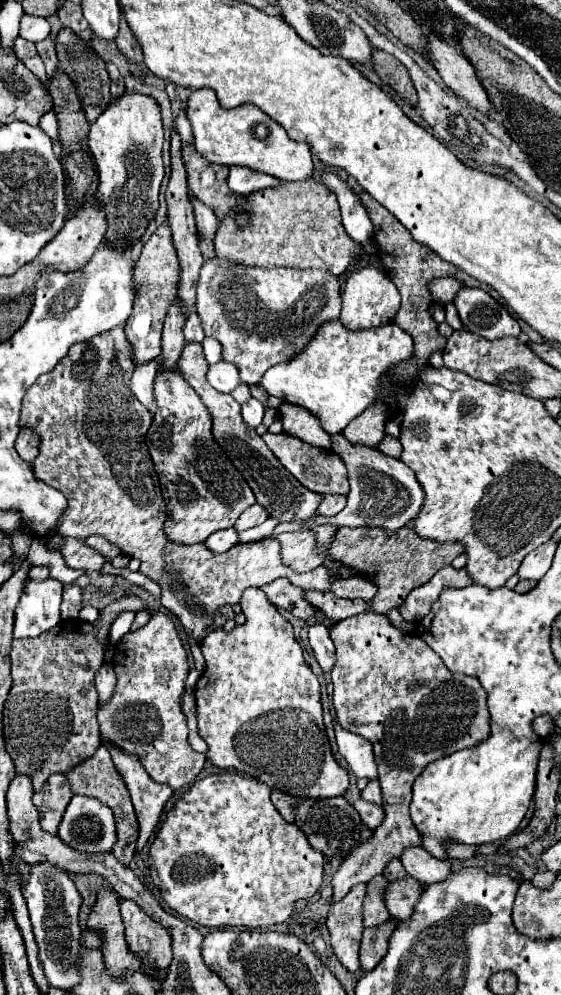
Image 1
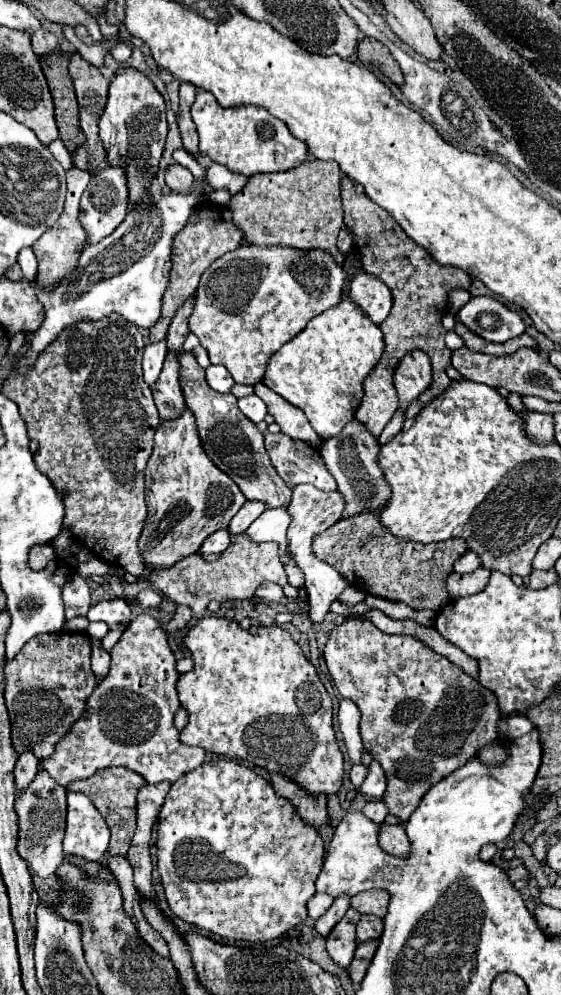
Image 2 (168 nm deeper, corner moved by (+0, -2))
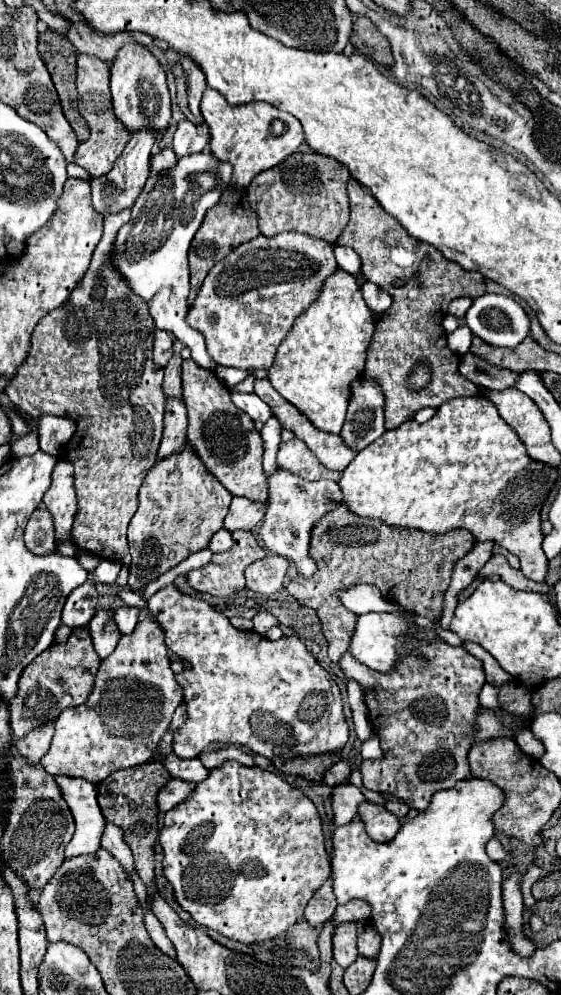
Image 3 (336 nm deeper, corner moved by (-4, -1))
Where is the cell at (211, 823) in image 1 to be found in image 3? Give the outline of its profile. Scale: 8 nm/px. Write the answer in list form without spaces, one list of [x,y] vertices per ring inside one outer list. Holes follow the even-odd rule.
[[[224,762],[218,768],[212,768],[208,778],[204,782],[198,782],[194,792],[188,794],[186,800],[182,800],[178,806],[174,806],[172,810],[168,810],[164,814],[164,824],[160,828],[160,846],[164,850],[164,876],[166,880],[172,884],[174,888],[174,898],[176,902],[200,924],[206,926],[210,930],[216,930],[232,940],[244,942],[244,944],[254,944],[254,942],[266,942],[272,940],[284,932],[288,932],[288,928],[292,928],[304,914],[308,900],[312,898],[312,894],[330,878],[330,858],[328,852],[324,848],[324,834],[322,834],[322,820],[320,814],[316,810],[316,806],[296,788],[292,788],[282,776],[262,770],[258,766],[244,766],[240,762]]]

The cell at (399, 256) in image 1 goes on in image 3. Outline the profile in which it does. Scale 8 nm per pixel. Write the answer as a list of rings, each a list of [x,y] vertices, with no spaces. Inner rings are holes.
[[[348,182],[350,196],[350,222],[344,228],[336,244],[350,246],[362,258],[362,274],[366,280],[386,290],[394,304],[384,312],[376,324],[376,332],[366,358],[366,380],[380,382],[386,398],[384,416],[386,430],[392,430],[408,420],[410,414],[422,408],[438,408],[450,398],[476,396],[478,386],[468,382],[458,370],[458,354],[446,344],[446,332],[442,320],[446,308],[454,298],[478,298],[486,294],[486,282],[480,272],[468,272],[462,266],[446,260],[434,246],[412,238],[402,224],[384,212],[376,198],[358,182]],[[418,360],[426,360],[432,366],[432,380],[422,394],[410,394],[406,376]]]

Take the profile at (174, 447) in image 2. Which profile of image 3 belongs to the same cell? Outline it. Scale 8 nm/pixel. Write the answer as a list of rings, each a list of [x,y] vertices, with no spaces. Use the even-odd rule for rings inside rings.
[[[186,442],[180,452],[158,460],[148,470],[140,486],[138,500],[138,512],[128,526],[128,542],[132,554],[128,586],[136,592],[186,560],[192,552],[208,548],[212,534],[218,532],[224,524],[232,494],[220,486],[220,480],[208,472],[190,442]]]

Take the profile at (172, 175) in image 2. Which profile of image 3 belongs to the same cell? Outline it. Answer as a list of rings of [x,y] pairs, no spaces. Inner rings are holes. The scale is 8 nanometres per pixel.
[[[166,148],[166,150],[160,150],[158,154],[154,154],[152,168],[156,168],[158,172],[162,172],[162,170],[170,170],[170,166],[174,166],[176,162],[178,162],[178,156],[174,154],[174,150]]]

